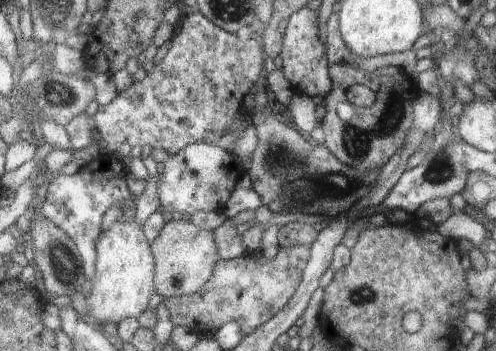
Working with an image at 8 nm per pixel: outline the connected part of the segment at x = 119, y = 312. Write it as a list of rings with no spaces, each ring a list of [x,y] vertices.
[[[134,216],[128,219],[119,218],[100,235],[98,251],[96,274],[90,279],[92,291],[86,298],[92,322],[104,327],[108,322],[118,325],[128,317],[138,318],[149,307],[148,299],[154,293],[152,289],[155,289],[155,285],[152,285],[155,261],[152,261],[153,255],[146,231]]]

